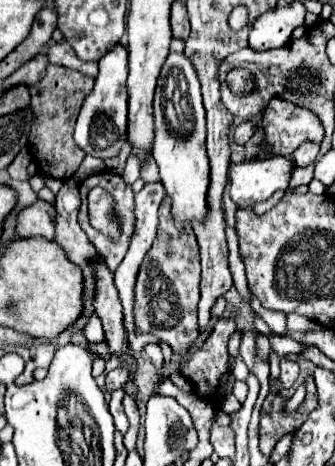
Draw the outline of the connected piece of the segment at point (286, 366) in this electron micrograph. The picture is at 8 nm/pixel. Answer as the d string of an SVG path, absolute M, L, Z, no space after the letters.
M282 360L280 362L280 382L282 382L282 388L292 388L292 384L296 382L298 378L298 364L296 362L290 362L290 360Z

